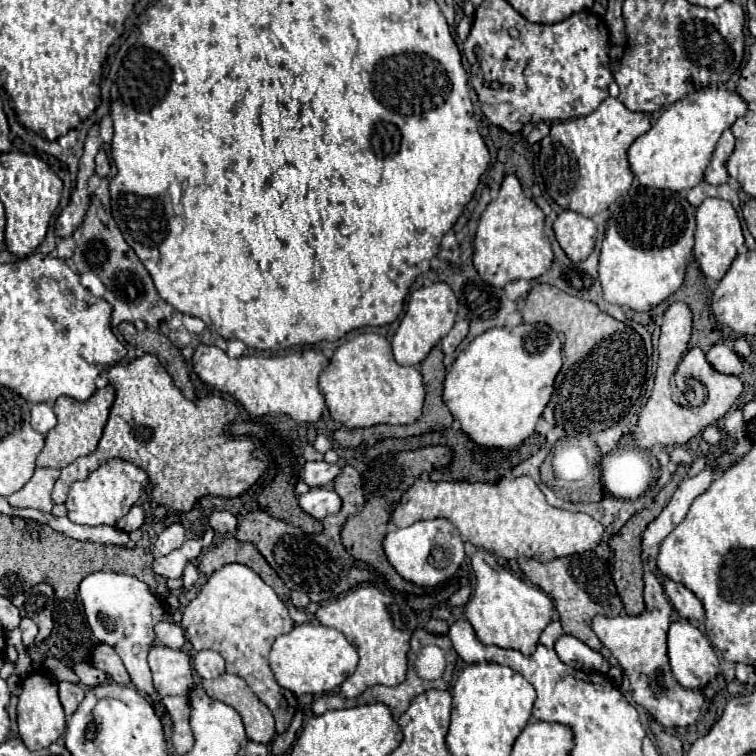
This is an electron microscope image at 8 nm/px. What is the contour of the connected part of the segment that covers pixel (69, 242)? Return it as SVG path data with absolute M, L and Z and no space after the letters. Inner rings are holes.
M70 236L70 238L60 238L60 240L58 240L56 252L58 252L58 256L60 256L62 260L68 260L68 258L72 256L74 248L76 248L76 242L74 242L72 236Z

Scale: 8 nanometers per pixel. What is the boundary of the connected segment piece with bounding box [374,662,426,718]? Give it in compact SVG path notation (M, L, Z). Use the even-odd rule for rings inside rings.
M410 662L410 672L408 672L408 678L404 684L400 686L374 686L374 698L376 702L382 702L382 704L388 704L392 708L392 714L398 718L402 712L408 710L410 702L418 696L426 692L426 682L422 678L416 676L414 672L414 666Z

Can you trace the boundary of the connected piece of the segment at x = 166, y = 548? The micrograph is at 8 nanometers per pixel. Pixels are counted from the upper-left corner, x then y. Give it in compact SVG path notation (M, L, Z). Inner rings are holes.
M172 524L172 526L168 526L168 528L158 536L154 548L156 548L158 554L164 556L164 554L170 554L172 550L180 548L180 544L182 544L184 540L186 540L186 536L184 536L184 526L182 526L182 524Z

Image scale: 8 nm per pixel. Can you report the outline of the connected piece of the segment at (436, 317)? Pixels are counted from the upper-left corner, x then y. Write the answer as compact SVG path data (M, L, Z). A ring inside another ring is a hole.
M444 282L433 283L428 288L418 288L412 292L408 300L408 310L392 338L394 358L402 366L416 366L420 364L428 352L452 330L456 320L456 310L452 304L459 304L452 289Z

